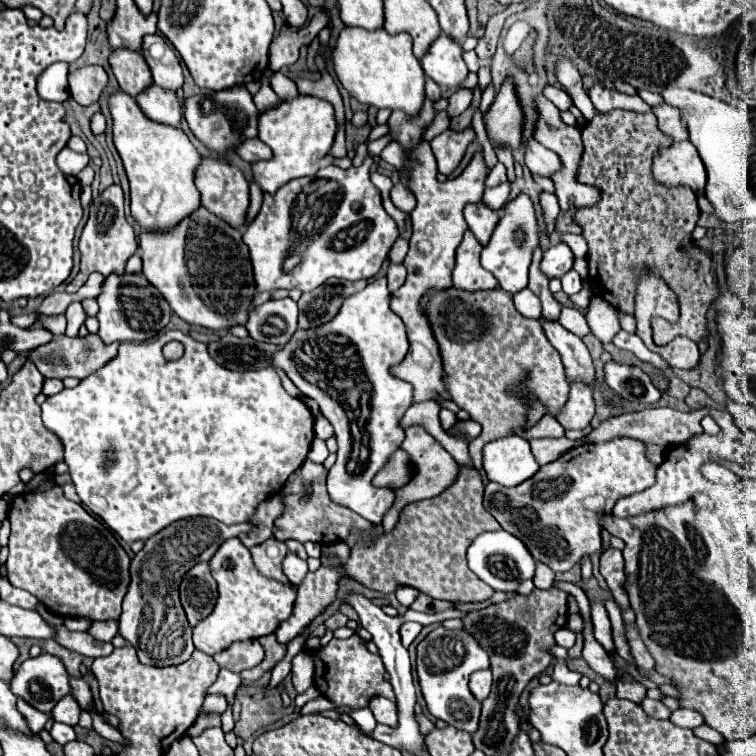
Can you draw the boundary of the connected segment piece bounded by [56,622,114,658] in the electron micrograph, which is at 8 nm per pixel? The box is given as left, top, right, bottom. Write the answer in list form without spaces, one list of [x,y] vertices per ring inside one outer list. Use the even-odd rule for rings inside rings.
[[[56,622],[56,642],[60,642],[64,648],[78,652],[82,656],[90,656],[90,658],[98,658],[98,656],[108,656],[114,646],[100,642],[96,638],[92,638],[86,632],[70,632],[64,628],[62,622]]]

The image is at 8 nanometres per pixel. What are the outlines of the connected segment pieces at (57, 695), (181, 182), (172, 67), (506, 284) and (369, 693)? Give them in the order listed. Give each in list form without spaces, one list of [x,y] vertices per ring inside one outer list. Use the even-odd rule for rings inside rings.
[[[42,652],[40,656],[22,662],[12,678],[10,690],[36,710],[50,712],[52,706],[68,694],[68,682],[70,676],[64,662],[58,656]]]
[[[126,92],[110,96],[110,112],[114,120],[114,144],[124,162],[130,192],[132,216],[142,230],[168,232],[202,206],[196,188],[196,168],[200,166],[200,152],[194,148],[182,128],[152,122],[138,108],[136,100]]]
[[[160,34],[144,36],[142,54],[152,70],[154,84],[158,84],[164,90],[172,90],[172,92],[176,92],[178,88],[184,86],[180,60],[178,60],[174,48],[164,40],[164,36],[160,36]]]
[[[520,192],[516,198],[506,202],[502,212],[504,214],[500,216],[500,222],[494,228],[492,240],[488,240],[488,244],[482,248],[482,266],[496,276],[500,288],[504,288],[510,294],[516,294],[528,284],[528,268],[530,268],[534,250],[540,246],[542,228],[536,216],[534,202],[524,192]]]
[[[352,634],[346,640],[332,638],[330,644],[318,650],[306,650],[308,656],[314,658],[314,686],[322,696],[338,704],[338,708],[358,710],[366,708],[374,696],[394,696],[392,684],[384,672],[384,662],[380,660],[380,656],[370,654],[366,644],[366,640]]]

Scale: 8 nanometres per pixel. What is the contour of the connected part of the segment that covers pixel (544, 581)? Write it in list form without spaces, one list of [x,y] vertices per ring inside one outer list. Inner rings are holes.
[[[536,562],[536,574],[534,574],[532,582],[536,588],[550,588],[554,582],[554,572],[546,564]]]

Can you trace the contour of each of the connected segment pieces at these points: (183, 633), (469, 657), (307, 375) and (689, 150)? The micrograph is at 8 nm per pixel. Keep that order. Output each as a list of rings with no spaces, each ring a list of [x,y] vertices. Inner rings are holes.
[[[198,516],[178,520],[146,540],[144,548],[132,558],[132,582],[128,594],[124,596],[122,616],[118,620],[118,634],[136,648],[142,664],[174,666],[192,656],[192,628],[178,598],[180,580],[194,564],[210,560],[224,540],[254,528],[256,526],[250,522],[226,526],[214,518]]]
[[[442,626],[434,628],[418,644],[418,660],[416,660],[420,688],[430,714],[434,718],[448,722],[454,728],[474,734],[480,718],[480,702],[472,698],[472,692],[468,690],[468,678],[472,672],[484,670],[488,666],[490,666],[488,654],[480,648],[480,644],[476,644],[476,640],[470,634],[462,630],[446,630]]]
[[[376,278],[370,280],[368,286],[362,292],[356,292],[348,296],[340,308],[340,312],[328,322],[318,328],[310,330],[298,330],[292,340],[272,358],[274,368],[286,370],[290,380],[298,386],[298,390],[316,400],[324,416],[330,420],[336,432],[338,440],[338,460],[328,472],[328,494],[332,502],[350,508],[352,512],[360,514],[362,518],[370,518],[370,522],[380,524],[382,516],[390,510],[394,502],[394,488],[376,488],[372,484],[372,478],[380,468],[388,464],[392,458],[392,452],[400,448],[404,440],[404,428],[400,426],[400,420],[404,412],[410,408],[414,402],[414,388],[412,384],[400,380],[398,376],[392,374],[392,366],[400,364],[404,356],[408,354],[408,330],[406,324],[392,312],[390,308],[392,294],[388,290],[388,280],[386,278]]]
[[[688,140],[676,142],[656,156],[654,176],[668,186],[690,186],[696,194],[702,194],[706,186],[704,162]]]

